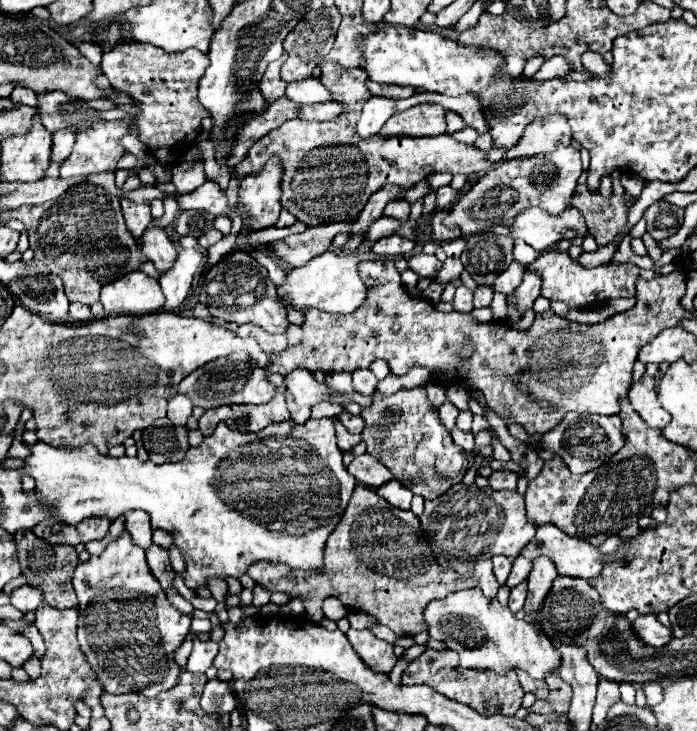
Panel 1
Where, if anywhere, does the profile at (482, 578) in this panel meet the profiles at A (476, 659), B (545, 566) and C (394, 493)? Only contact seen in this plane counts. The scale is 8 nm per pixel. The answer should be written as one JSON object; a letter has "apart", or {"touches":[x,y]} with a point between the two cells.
{"A":{"touches":[425,607]},"B":"apart","C":{"touches":[389,502]}}

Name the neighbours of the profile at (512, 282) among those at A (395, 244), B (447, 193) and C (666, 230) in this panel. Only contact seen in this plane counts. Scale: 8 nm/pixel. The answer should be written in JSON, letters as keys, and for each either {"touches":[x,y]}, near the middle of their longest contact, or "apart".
{"A":"apart","B":"apart","C":"apart"}

